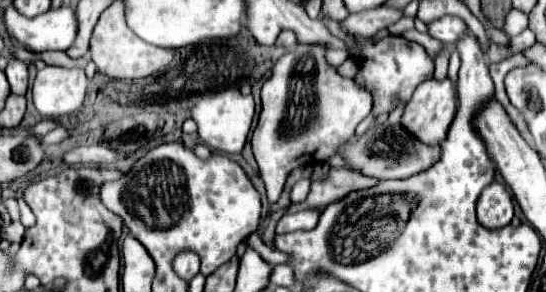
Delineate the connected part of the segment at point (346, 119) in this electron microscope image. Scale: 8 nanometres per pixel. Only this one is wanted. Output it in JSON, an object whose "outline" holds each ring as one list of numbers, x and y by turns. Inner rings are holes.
{"outline":[[296,45,280,57,270,79,262,85,262,113,252,133,252,151,270,205,278,201,292,169,300,163,324,163,340,143,352,139,358,123,372,111,372,95,354,79,342,77,338,67,326,61,326,51,324,45]]}

